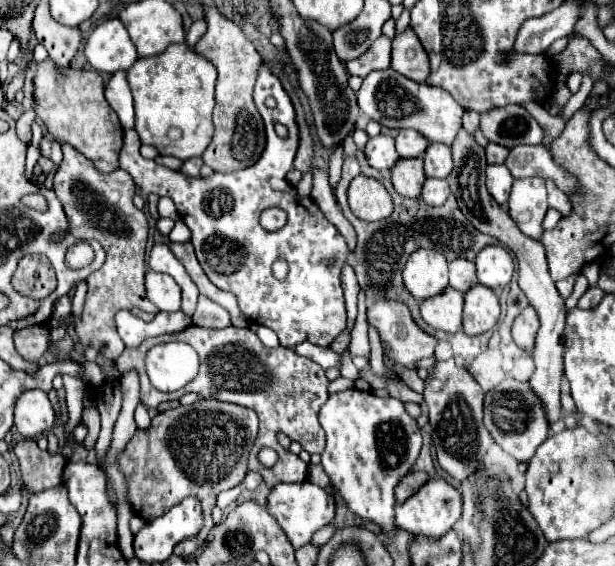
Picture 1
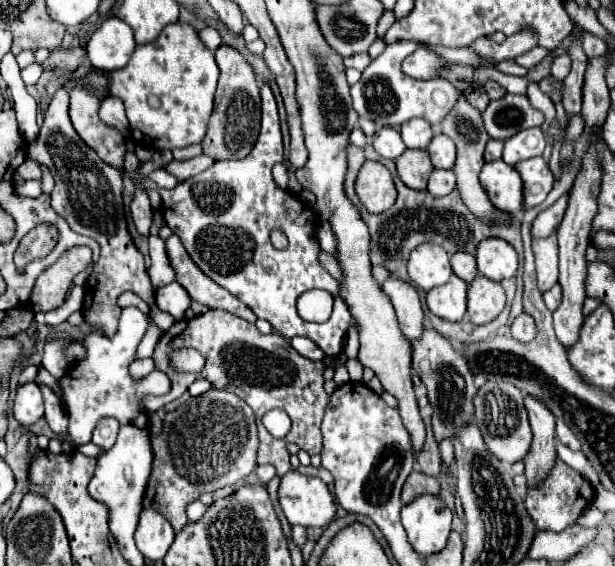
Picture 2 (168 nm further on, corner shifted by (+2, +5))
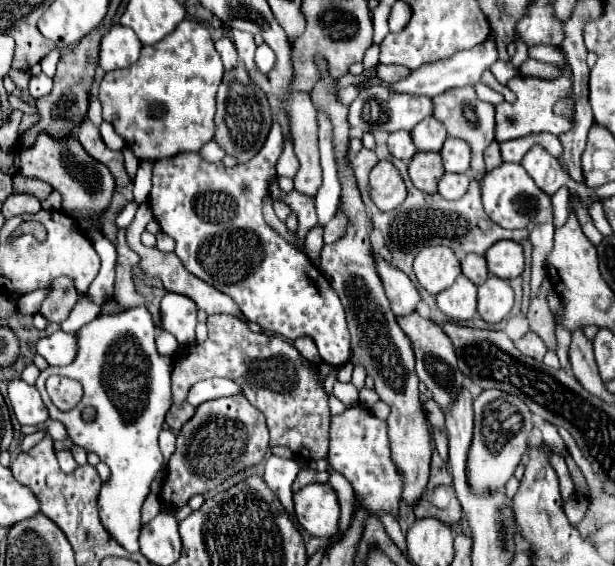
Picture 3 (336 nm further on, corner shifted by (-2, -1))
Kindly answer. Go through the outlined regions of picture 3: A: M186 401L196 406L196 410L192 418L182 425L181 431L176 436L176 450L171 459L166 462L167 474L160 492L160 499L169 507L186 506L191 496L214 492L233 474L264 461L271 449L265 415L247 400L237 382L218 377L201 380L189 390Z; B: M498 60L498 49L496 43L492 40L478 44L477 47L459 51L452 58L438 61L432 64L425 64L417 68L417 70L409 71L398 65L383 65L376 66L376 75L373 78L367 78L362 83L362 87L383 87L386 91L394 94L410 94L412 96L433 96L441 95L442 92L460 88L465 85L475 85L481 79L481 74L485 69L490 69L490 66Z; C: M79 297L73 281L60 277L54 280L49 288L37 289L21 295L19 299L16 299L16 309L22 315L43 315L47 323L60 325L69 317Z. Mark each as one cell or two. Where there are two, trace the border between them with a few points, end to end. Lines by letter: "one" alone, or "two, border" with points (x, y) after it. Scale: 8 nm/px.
A: two, border (241, 393), (207, 399), (196, 407)
B: two, border (410, 73), (393, 82), (385, 81), (375, 75)
C: two, border (49, 288), (43, 301), (37, 313)

